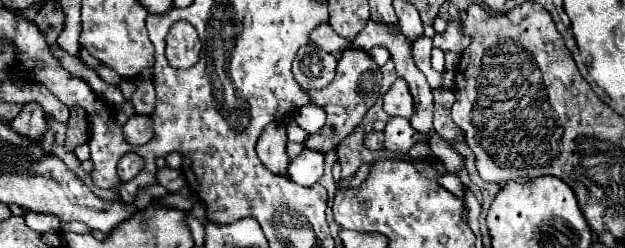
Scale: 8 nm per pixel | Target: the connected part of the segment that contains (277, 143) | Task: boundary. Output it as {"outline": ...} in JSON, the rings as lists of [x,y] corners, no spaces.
{"outline":[[[269,124],[257,142],[257,156],[273,174],[287,174],[291,156],[285,150],[287,132],[285,124]]]}

